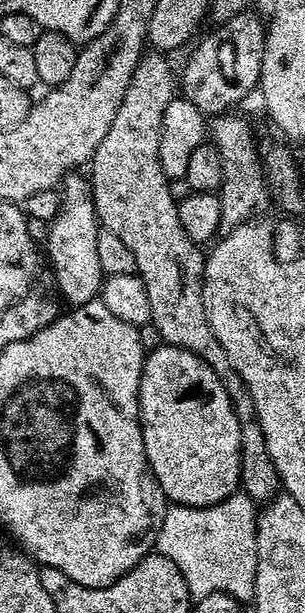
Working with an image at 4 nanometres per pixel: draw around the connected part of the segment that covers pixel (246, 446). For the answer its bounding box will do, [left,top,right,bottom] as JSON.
[91,52,279,504]

